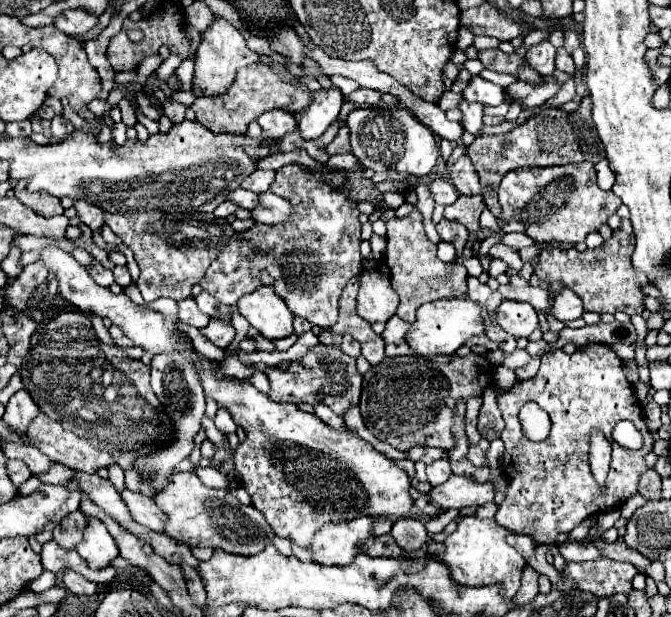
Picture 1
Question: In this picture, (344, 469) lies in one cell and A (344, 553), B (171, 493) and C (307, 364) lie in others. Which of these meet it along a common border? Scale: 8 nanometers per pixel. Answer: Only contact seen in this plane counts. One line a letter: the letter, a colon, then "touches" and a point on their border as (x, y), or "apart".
A: touches (336, 522)
B: touches (265, 518)
C: touches (279, 402)

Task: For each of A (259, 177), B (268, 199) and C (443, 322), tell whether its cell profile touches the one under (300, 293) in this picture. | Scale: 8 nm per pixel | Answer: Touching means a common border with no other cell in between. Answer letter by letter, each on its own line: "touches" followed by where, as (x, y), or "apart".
A: touches (272, 180)
B: touches (285, 219)
C: apart

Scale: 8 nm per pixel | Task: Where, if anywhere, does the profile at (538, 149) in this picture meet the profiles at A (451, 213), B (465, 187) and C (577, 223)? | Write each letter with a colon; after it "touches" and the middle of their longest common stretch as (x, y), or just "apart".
A: touches (483, 199)
B: touches (476, 171)
C: touches (528, 166)

